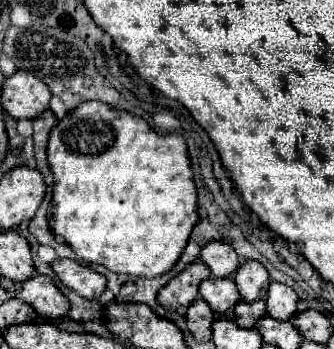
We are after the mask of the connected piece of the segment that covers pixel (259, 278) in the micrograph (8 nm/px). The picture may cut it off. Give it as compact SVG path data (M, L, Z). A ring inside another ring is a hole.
M246 261L234 275L234 281L240 289L242 301L252 303L256 299L264 299L270 285L270 275L266 267L258 261Z

